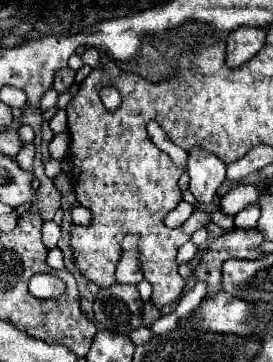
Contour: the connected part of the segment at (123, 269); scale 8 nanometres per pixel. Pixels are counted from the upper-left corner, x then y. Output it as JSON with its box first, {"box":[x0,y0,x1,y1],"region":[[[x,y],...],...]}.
{"box":[117,234,143,284],"region":[[[129,234],[123,238],[123,252],[117,264],[117,282],[123,284],[139,284],[143,280],[143,272],[139,268],[139,236]]]}

